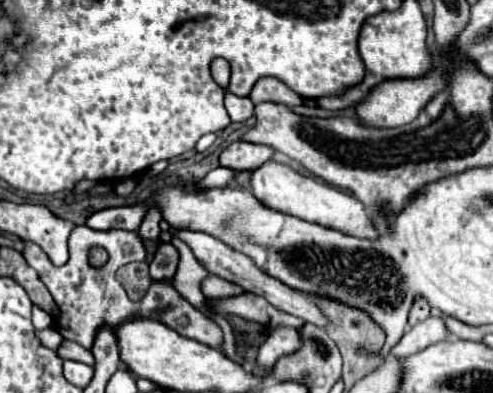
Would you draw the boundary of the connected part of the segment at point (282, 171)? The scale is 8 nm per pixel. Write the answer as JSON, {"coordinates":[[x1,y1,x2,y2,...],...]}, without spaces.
{"coordinates":[[275,160,263,162,263,166,259,166,251,172,251,188,253,188,253,194,269,208,293,214,307,222,317,222,321,226,341,230,345,234,353,234,359,238,375,240,379,236,379,232,373,228,373,224,365,212,365,206,355,196,349,196,349,194,341,192,339,188,329,186,325,182,317,182,317,178,313,178,313,176,303,176,287,164,281,164]]}

